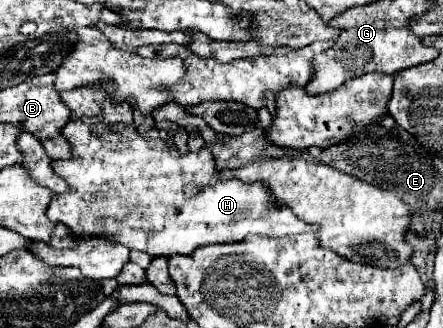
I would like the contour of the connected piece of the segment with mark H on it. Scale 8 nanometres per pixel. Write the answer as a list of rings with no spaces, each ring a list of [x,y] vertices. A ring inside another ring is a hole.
[[[78,118],[68,122],[68,126],[64,128],[64,138],[72,142],[72,158],[52,160],[52,170],[56,170],[56,174],[60,174],[68,182],[70,190],[64,194],[52,194],[46,214],[52,222],[62,222],[64,226],[68,226],[74,238],[102,236],[112,238],[114,242],[120,242],[130,250],[142,250],[150,256],[172,256],[192,254],[192,250],[204,244],[242,242],[248,234],[282,238],[288,234],[318,230],[316,226],[308,226],[306,222],[298,220],[288,208],[276,206],[262,182],[244,184],[240,180],[224,180],[216,186],[210,186],[208,182],[218,170],[214,166],[212,154],[206,148],[180,154],[176,146],[168,144],[166,140],[146,140],[136,132],[134,126],[106,126],[102,124],[102,118]],[[186,182],[202,184],[202,194],[186,200]]]

